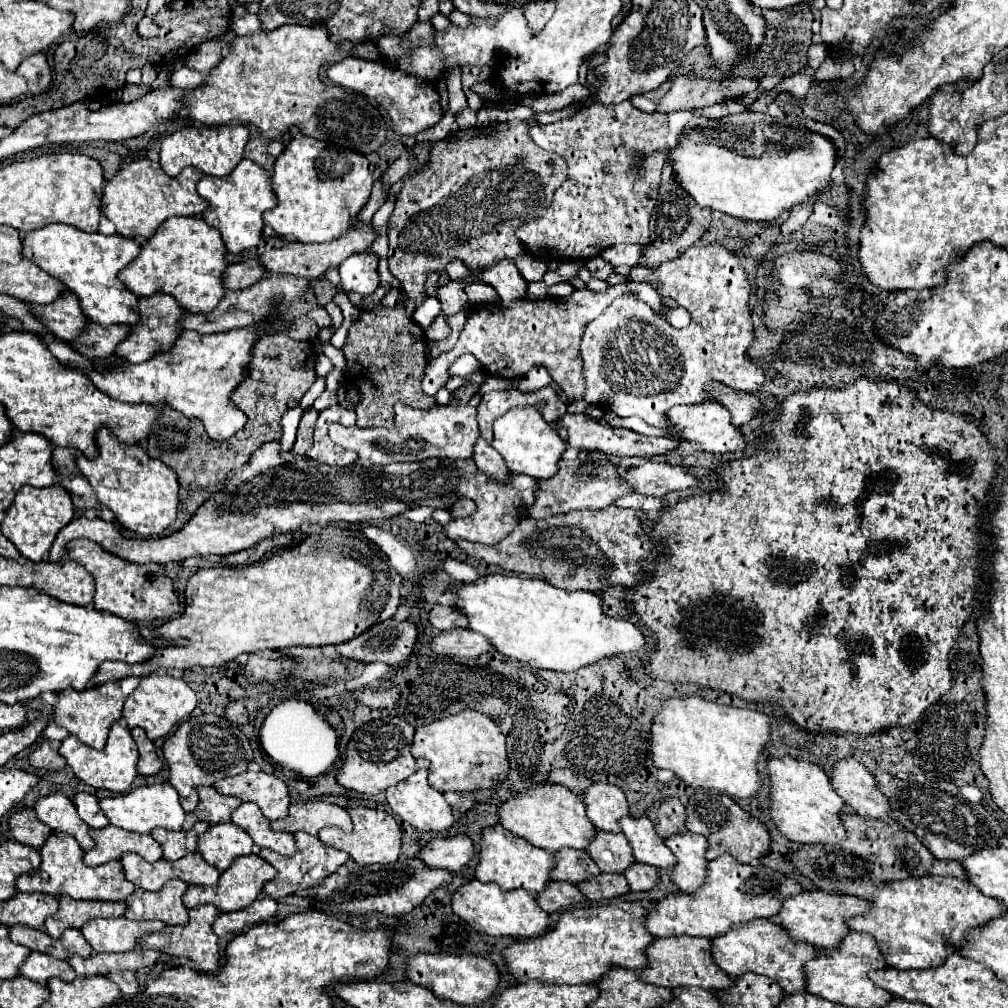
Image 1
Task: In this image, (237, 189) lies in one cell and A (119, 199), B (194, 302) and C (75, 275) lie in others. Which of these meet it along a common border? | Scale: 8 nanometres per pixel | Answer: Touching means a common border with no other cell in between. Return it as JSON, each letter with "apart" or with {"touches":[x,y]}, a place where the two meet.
{"A":{"touches":[201,196]},"B":{"touches":[218,231]},"C":"apart"}

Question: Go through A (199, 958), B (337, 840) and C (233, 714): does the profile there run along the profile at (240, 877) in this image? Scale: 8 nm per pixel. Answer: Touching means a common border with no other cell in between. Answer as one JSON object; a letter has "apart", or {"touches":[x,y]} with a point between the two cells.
{"A":{"touches":[206,904]},"B":"apart","C":"apart"}

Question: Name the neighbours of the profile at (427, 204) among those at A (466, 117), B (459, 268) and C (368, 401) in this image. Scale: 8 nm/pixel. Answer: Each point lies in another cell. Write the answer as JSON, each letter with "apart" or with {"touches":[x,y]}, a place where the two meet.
{"A":{"touches":[469,127]},"B":{"touches":[459,260]},"C":{"touches":[405,292]}}

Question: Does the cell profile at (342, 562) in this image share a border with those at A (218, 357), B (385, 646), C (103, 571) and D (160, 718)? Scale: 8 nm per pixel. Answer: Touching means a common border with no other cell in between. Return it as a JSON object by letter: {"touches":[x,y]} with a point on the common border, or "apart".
{"A":"apart","B":{"touches":[363,631]},"C":{"touches":[173,617]},"D":{"touches":[151,673]}}

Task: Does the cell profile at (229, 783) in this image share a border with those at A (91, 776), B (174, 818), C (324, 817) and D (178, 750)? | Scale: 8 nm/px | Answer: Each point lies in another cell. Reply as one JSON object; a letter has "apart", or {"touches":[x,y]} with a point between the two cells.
{"A":"apart","B":"apart","C":{"touches":[284,816]},"D":{"touches":[228,776]}}

